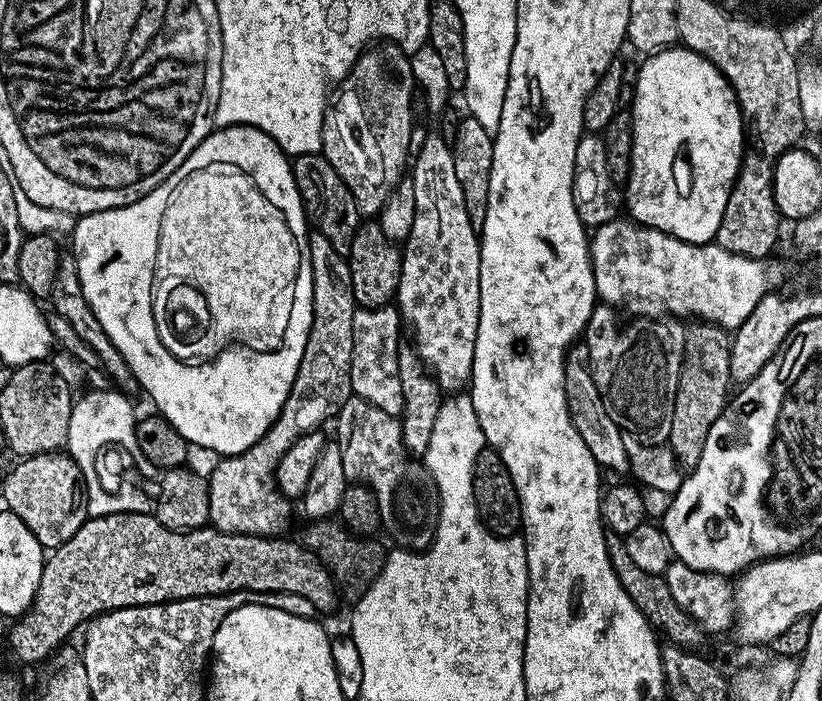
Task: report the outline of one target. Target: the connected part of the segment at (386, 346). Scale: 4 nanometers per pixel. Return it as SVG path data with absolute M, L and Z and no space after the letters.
M391 303L381 308L357 307L354 314L354 354L350 362L350 382L355 395L366 402L378 406L378 410L386 410L386 414L399 417L404 411L402 398L402 378L398 378L398 345L401 343L400 313Z

